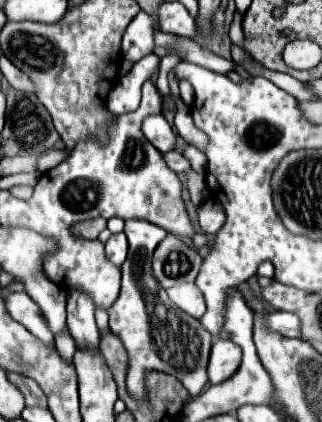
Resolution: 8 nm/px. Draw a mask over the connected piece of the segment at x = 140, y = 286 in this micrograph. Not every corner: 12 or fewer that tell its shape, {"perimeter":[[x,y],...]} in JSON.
{"perimeter":[[128,219],[122,291],[108,309],[146,399],[144,371],[208,383],[210,333],[158,297],[152,253],[166,229]]}

